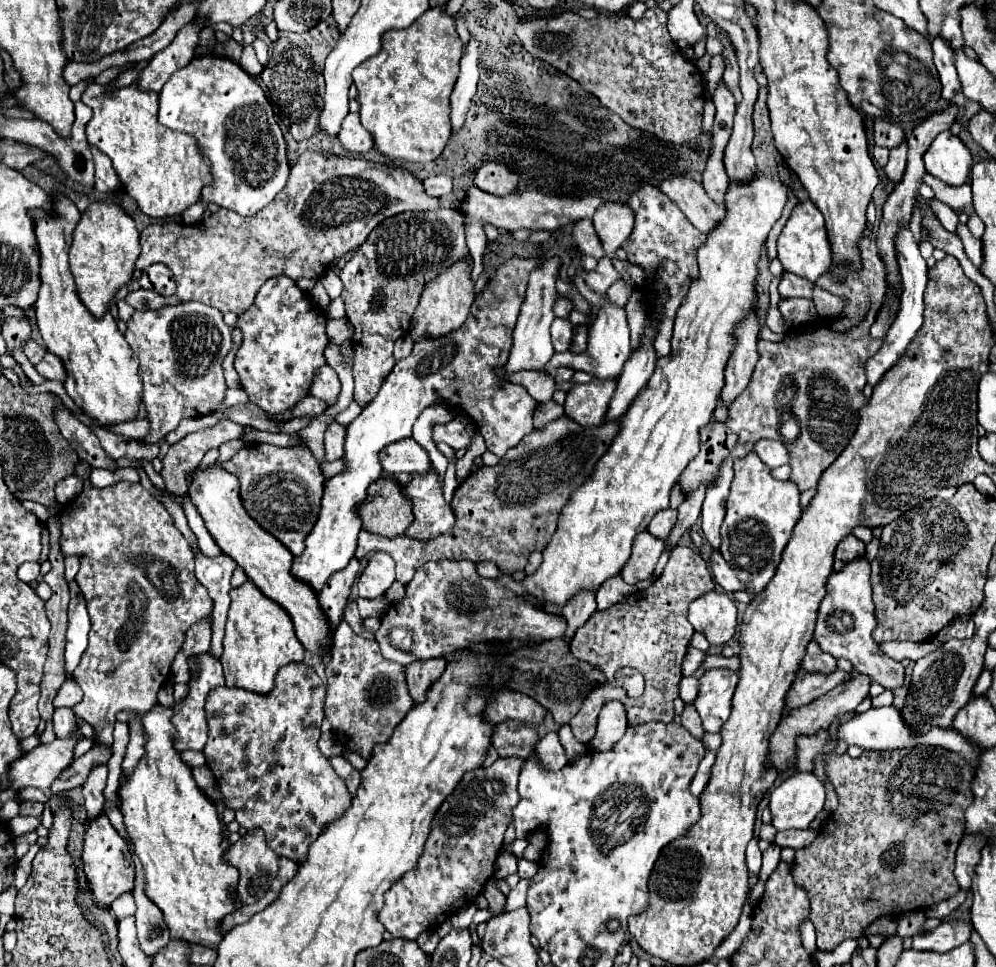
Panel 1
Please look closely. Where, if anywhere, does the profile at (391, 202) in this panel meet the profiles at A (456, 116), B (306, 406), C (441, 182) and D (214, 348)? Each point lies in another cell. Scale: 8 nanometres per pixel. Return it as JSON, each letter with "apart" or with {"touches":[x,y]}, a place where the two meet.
{"A":"apart","B":"apart","C":{"touches":[425,190]},"D":{"touches":[205,304]}}

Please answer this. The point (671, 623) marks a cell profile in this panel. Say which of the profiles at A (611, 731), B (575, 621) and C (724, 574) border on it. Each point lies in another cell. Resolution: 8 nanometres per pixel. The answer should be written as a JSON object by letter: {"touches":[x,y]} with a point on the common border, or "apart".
{"A":{"touches":[601,709]},"B":{"touches":[581,625]},"C":{"touches":[712,575]}}

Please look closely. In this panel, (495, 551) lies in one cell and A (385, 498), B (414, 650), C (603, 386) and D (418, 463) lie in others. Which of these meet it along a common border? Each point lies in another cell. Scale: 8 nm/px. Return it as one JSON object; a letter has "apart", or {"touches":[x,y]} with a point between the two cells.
{"A":{"touches":[382,535]},"B":{"touches":[438,560]},"C":{"touches":[582,424]},"D":"apart"}

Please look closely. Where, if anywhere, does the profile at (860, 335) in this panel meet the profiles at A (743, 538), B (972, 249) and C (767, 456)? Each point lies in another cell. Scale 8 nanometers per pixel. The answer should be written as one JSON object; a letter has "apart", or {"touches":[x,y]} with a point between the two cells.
{"A":{"touches":[727,495]},"B":"apart","C":{"touches":[774,439]}}

